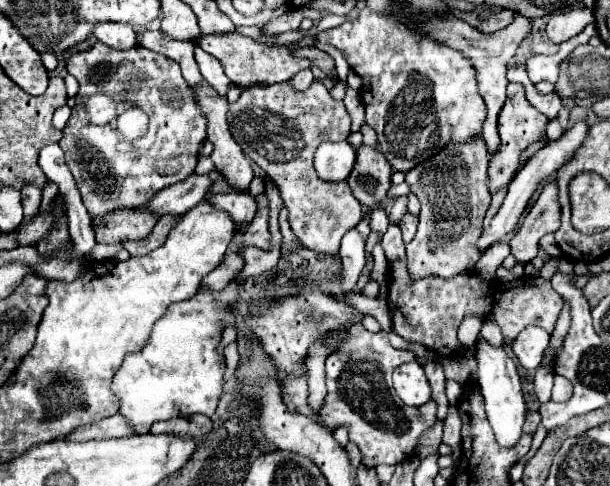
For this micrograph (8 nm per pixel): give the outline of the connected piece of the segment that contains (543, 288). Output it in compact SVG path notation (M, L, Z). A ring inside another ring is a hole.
M396 225L388 227L382 239L382 247L392 269L388 305L392 311L394 333L404 337L406 341L418 341L424 347L432 349L434 353L458 353L462 349L458 343L456 331L464 315L468 313L480 313L484 321L488 319L496 321L502 329L504 343L510 345L516 339L516 335L528 325L540 325L542 329L552 333L556 327L558 315L564 307L562 297L552 289L550 281L542 277L520 277L512 283L502 283L502 281L486 283L474 271L466 271L452 279L424 277L412 283L406 271L406 263L404 263L406 259L404 241Z

